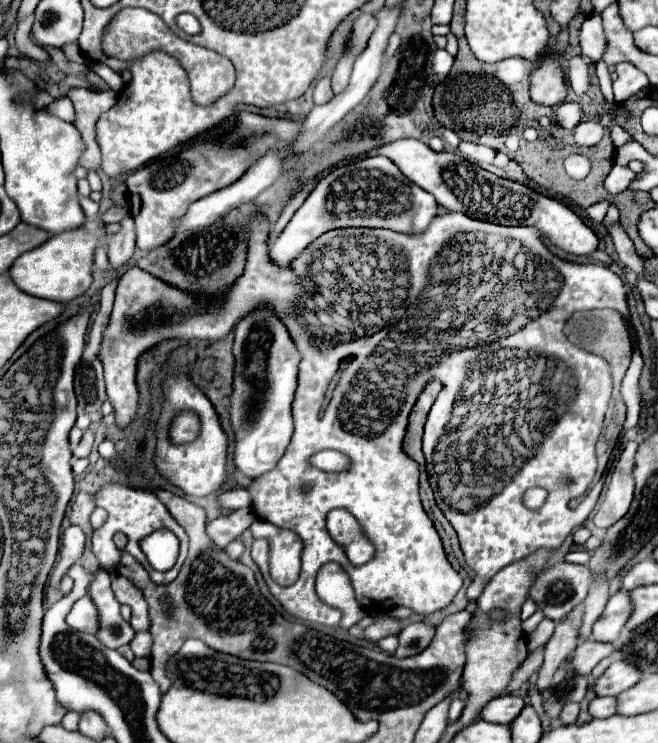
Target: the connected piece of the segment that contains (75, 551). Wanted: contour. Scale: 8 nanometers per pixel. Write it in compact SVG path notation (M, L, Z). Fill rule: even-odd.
M69 526L65 532L63 532L63 540L61 540L61 552L59 552L59 560L49 576L49 584L57 586L59 580L67 574L69 566L73 562L79 560L81 552L83 552L83 544L85 544L85 534L79 526Z

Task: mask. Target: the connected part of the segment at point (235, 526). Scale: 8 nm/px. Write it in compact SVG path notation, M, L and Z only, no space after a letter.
M239 508L227 516L219 516L207 524L207 536L219 548L225 548L231 540L235 540L243 530L251 526L255 520L251 508Z

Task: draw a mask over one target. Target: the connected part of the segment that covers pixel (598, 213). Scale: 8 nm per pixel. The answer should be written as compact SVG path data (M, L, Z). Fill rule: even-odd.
M607 202L593 204L593 206L587 208L587 214L589 214L589 218L593 218L593 220L597 220L597 222L603 222L603 218L605 218L605 214L607 214L607 208L609 208Z

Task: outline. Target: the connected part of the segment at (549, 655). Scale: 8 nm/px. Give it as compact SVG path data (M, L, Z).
M579 606L573 612L569 612L555 626L553 636L549 638L549 642L545 646L545 662L543 662L543 666L539 670L539 678L537 678L539 690L549 688L557 666L569 656L569 652L575 650L577 634L579 634L579 628L581 628L581 618L583 618L583 608Z

